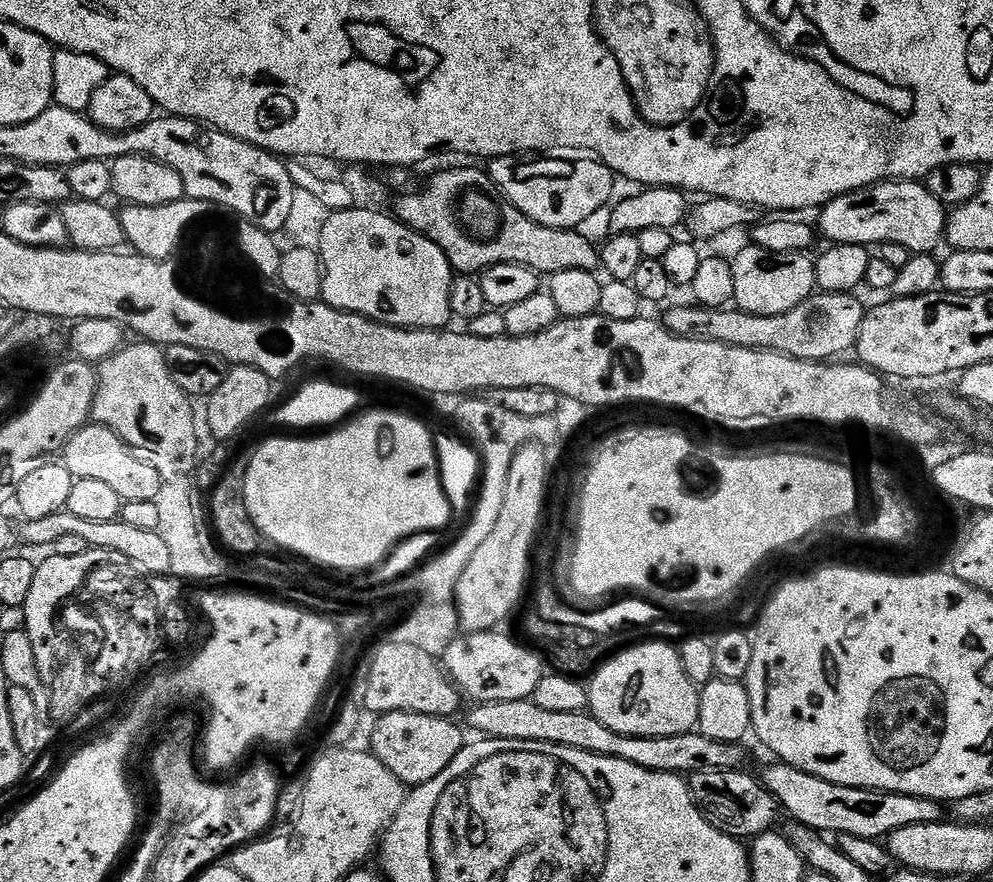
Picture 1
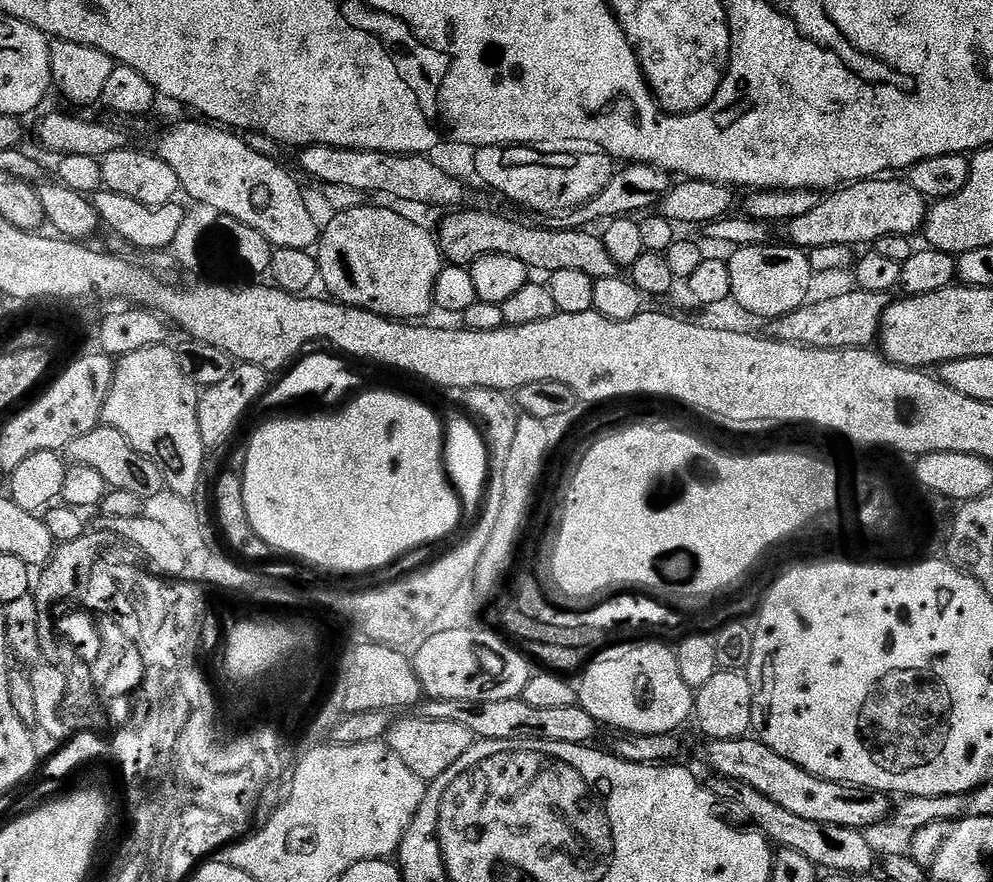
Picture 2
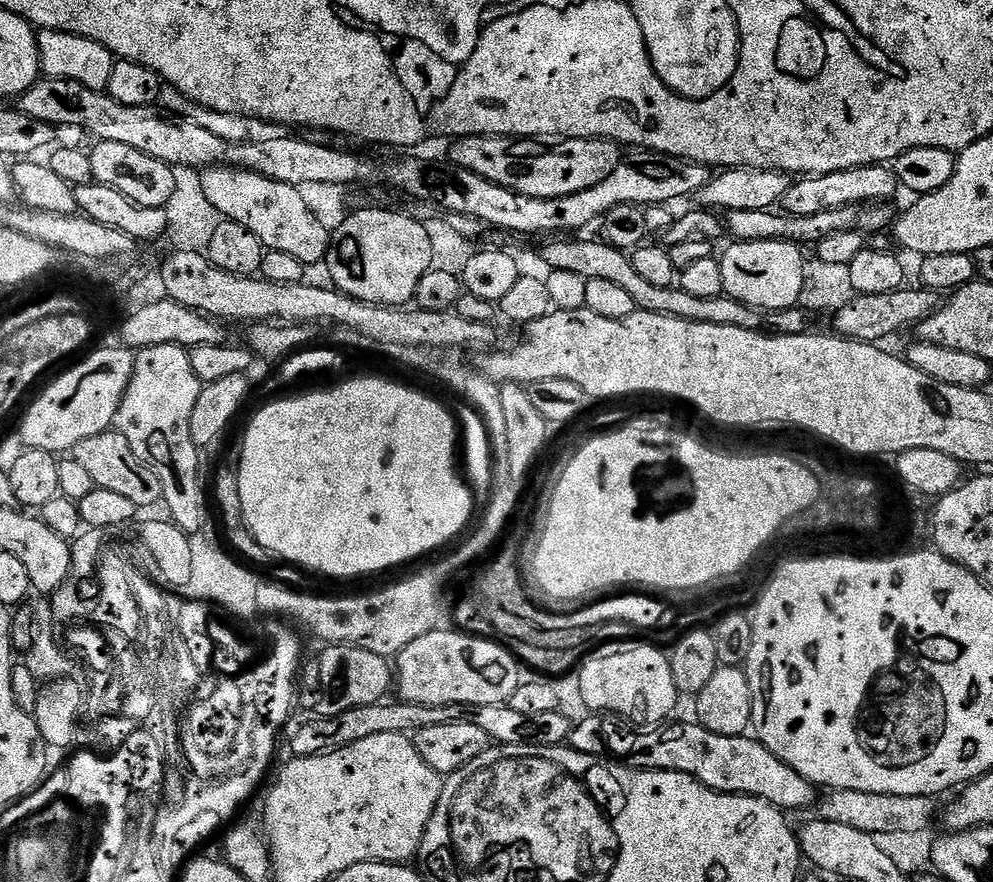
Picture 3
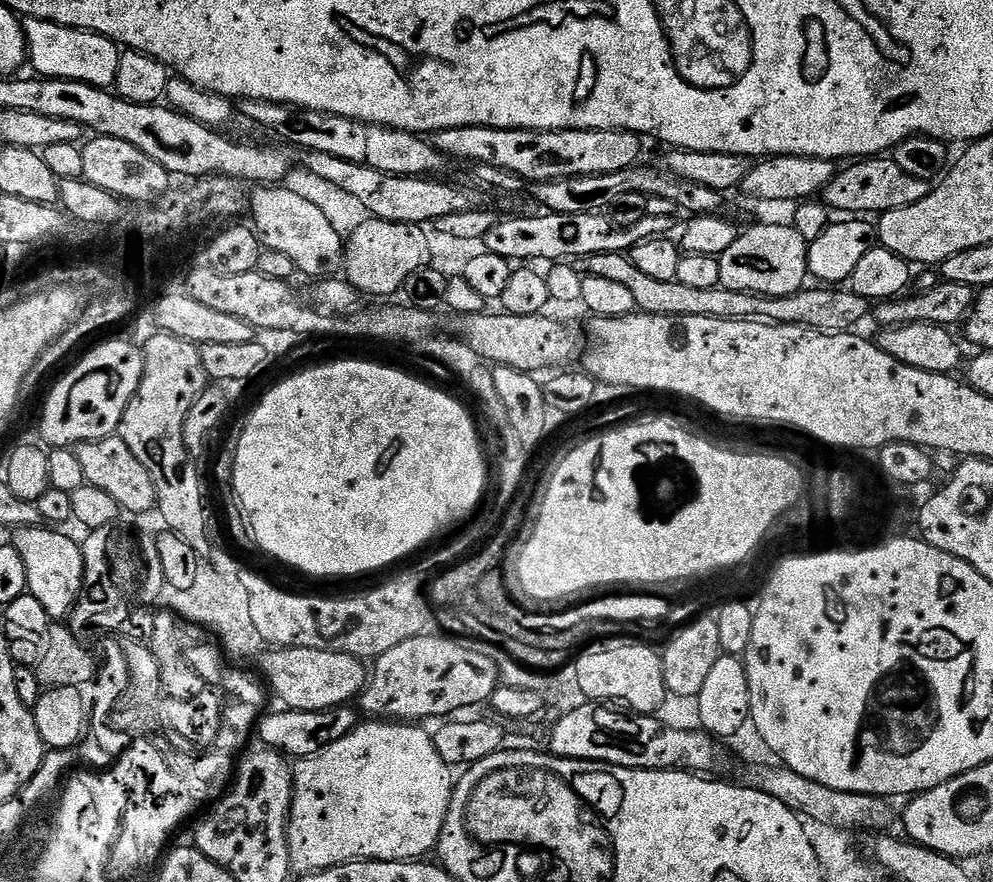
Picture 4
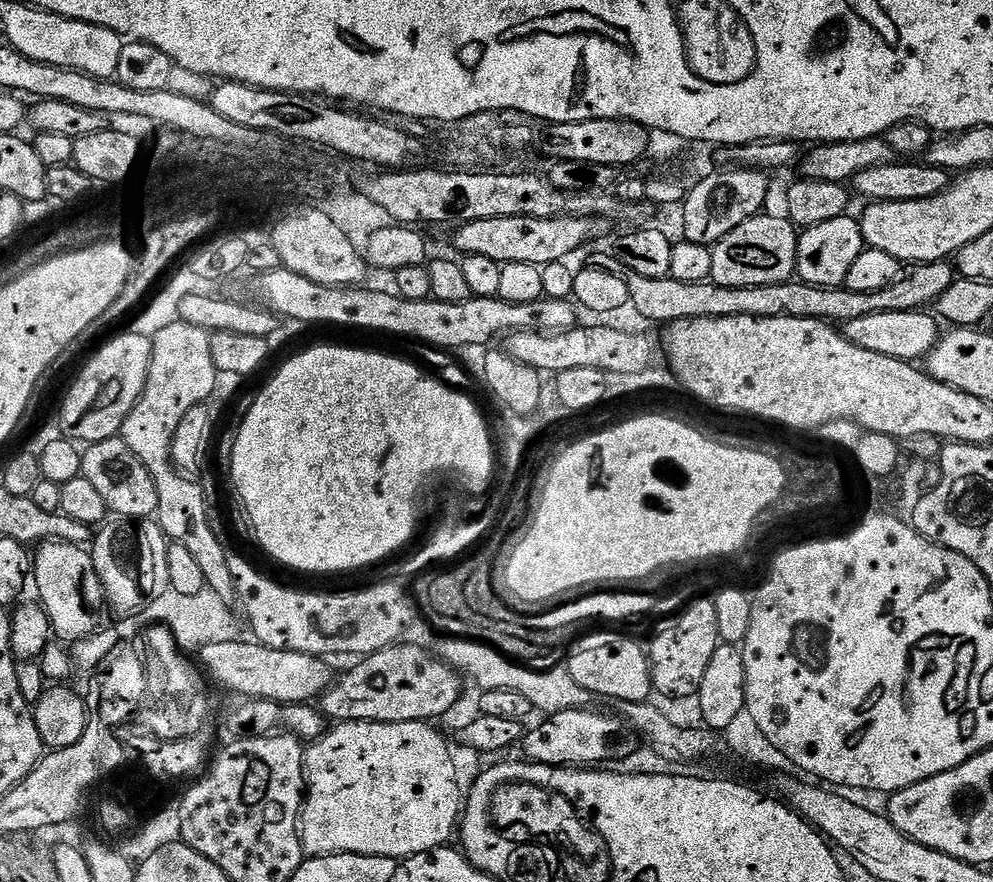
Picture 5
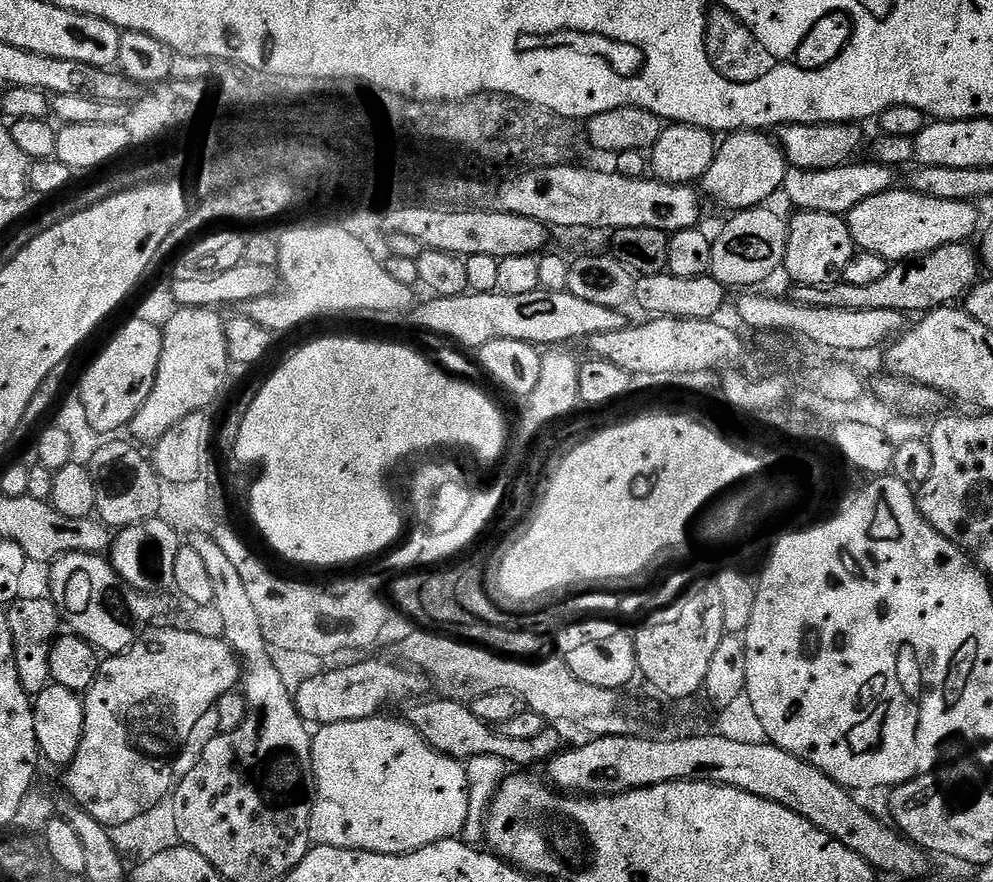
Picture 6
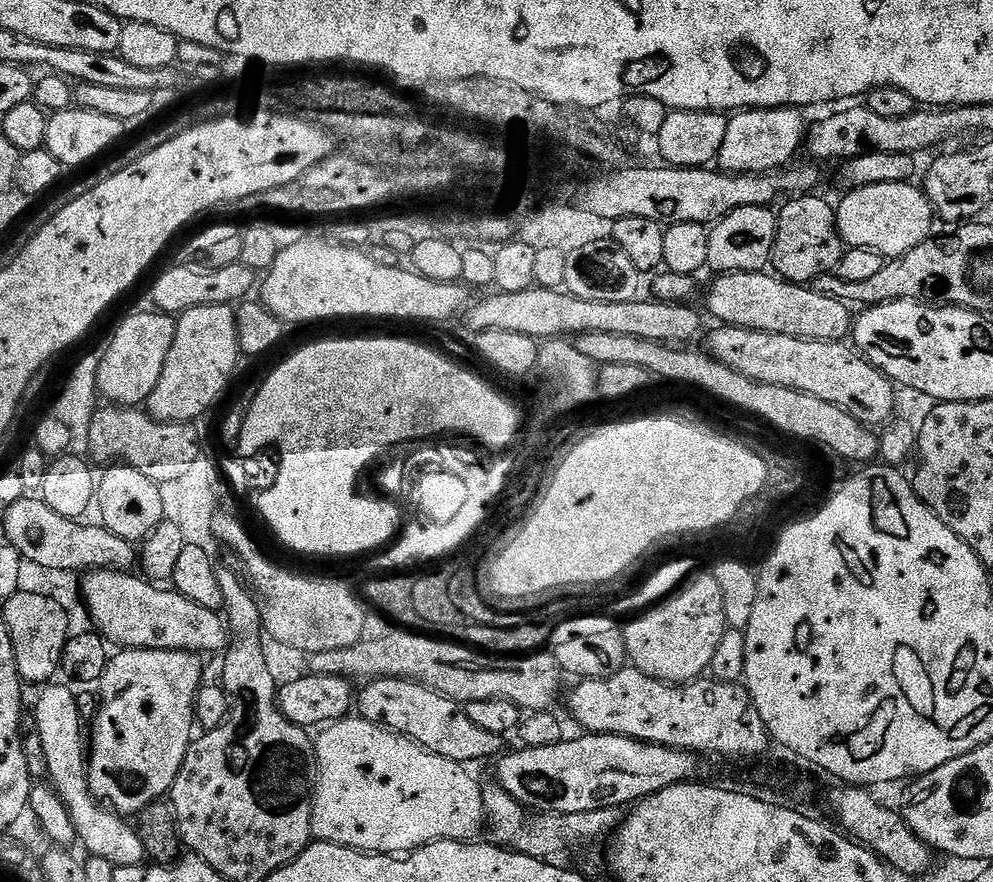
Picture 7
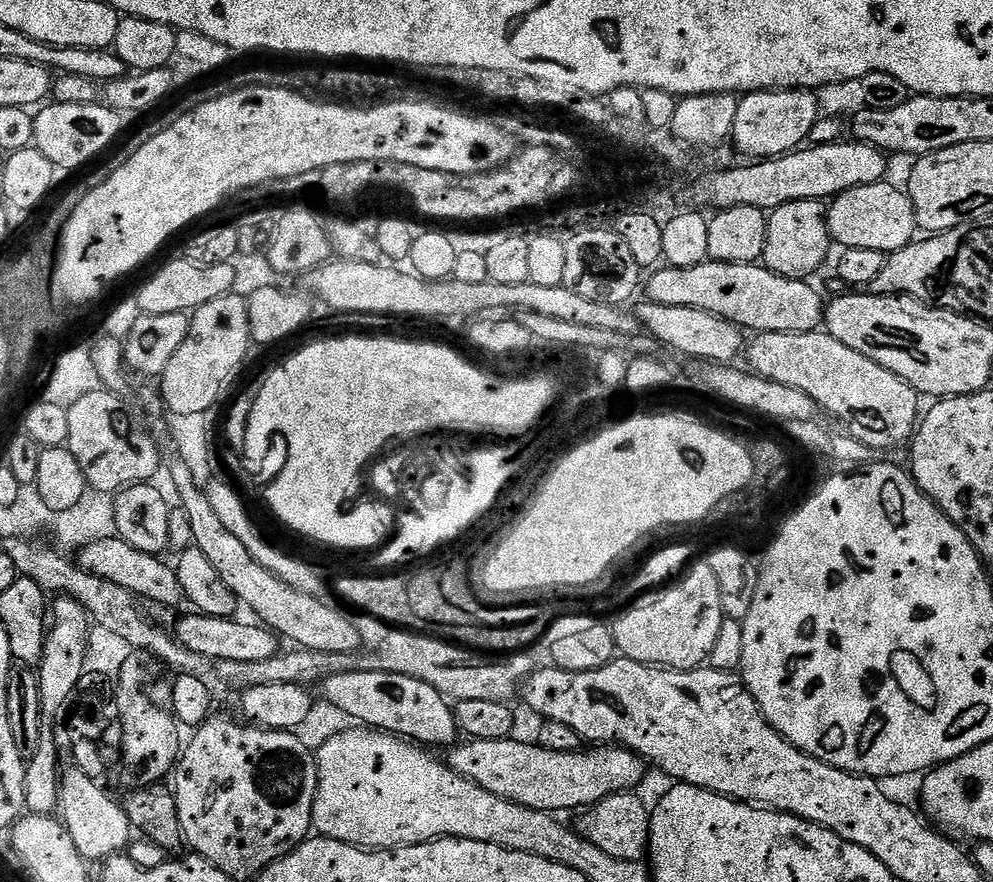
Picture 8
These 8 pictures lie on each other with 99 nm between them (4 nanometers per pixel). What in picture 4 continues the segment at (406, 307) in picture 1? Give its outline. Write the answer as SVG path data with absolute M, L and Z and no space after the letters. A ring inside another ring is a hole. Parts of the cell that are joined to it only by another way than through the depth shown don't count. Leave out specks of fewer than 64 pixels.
M369 218L344 240L343 275L365 297L399 293L414 270L429 263L425 235L415 224L399 224Z

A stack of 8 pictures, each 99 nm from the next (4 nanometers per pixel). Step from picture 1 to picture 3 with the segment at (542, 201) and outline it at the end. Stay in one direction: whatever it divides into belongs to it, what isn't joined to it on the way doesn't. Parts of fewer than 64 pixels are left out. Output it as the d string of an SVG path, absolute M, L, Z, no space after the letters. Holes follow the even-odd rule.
M461 136L452 148L451 163L470 170L498 186L506 186L518 194L526 194L530 198L562 198L570 194L578 194L582 190L590 190L590 186L598 186L620 164L622 159L621 145L614 140L560 140L553 148L539 144L536 138L513 138L510 136Z

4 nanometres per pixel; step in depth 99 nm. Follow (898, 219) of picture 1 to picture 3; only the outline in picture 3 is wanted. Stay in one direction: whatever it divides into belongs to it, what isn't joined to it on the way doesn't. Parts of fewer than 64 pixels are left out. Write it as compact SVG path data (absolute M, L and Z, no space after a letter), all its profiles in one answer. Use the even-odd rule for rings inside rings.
M884 202L866 204L863 207L839 208L809 218L789 216L782 212L769 211L732 211L725 215L724 223L729 235L737 241L790 241L794 244L815 245L834 233L859 232L864 234L883 233L893 223L894 212ZM888 224L888 227L886 227Z

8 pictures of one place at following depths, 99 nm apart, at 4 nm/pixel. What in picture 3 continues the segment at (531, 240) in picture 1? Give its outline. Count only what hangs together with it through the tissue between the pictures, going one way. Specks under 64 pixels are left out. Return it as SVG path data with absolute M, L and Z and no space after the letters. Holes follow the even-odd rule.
M556 238L553 244L544 248L544 260L551 270L570 270L570 274L578 274L583 280L602 278L605 282L614 282L628 291L630 298L634 298L637 309L650 316L673 316L690 322L702 322L714 326L738 326L742 330L775 334L777 336L802 336L809 331L809 313L797 306L786 310L761 312L759 308L751 308L737 300L731 300L726 295L718 298L694 298L694 294L686 294L678 286L654 286L646 282L638 270L634 270L631 255L627 251L620 251L603 239L576 240L580 238Z

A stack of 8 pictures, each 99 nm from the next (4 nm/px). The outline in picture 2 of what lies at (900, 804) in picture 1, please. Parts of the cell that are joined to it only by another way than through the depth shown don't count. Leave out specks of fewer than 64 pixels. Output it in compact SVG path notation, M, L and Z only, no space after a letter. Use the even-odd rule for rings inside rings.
M759 738L713 740L707 746L708 764L716 771L717 777L737 780L758 790L758 794L770 798L770 802L778 802L782 810L798 814L798 818L806 818L819 824L865 830L887 821L893 811L894 804L889 793L873 792L870 788L854 788L851 784L835 784L818 778L802 770L794 762L774 754L774 750L767 748Z

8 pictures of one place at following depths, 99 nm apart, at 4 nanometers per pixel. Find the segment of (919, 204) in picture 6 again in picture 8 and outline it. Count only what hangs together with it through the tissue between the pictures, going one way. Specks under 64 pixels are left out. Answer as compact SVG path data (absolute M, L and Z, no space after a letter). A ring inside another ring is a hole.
M888 183L851 188L827 205L829 234L841 249L878 250L887 254L912 243L918 232L912 199L903 187L895 188Z

